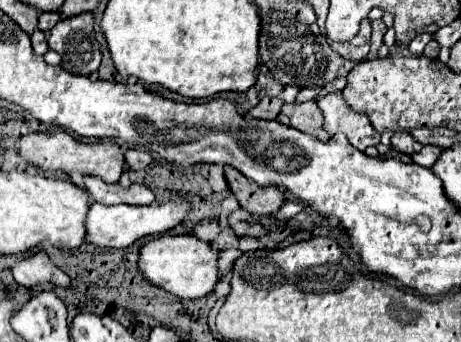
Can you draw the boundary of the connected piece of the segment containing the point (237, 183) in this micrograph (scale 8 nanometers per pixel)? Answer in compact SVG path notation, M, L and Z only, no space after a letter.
M226 166L224 168L228 186L232 194L238 198L240 206L248 210L254 216L270 216L284 204L284 192L278 190L278 186L256 186L256 182L244 178L236 168Z

